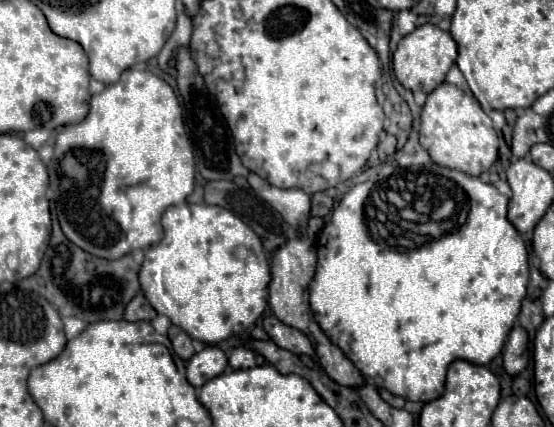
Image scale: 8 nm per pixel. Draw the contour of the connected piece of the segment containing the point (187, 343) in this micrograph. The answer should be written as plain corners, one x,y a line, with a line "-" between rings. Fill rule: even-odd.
170,326
168,330
168,338
172,342
172,348
174,352
182,358
182,360
188,360
192,354
194,354
194,348
192,348
192,338
178,326

